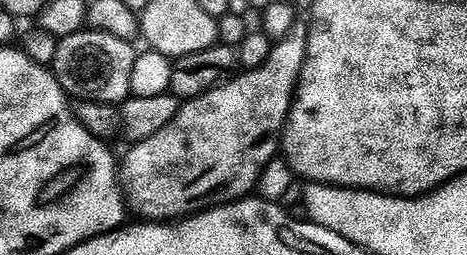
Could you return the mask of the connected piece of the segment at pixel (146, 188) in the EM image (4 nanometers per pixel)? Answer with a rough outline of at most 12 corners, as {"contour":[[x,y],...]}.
{"contour":[[307,36],[190,98],[119,169],[130,212],[170,223],[242,199],[277,149]]}

